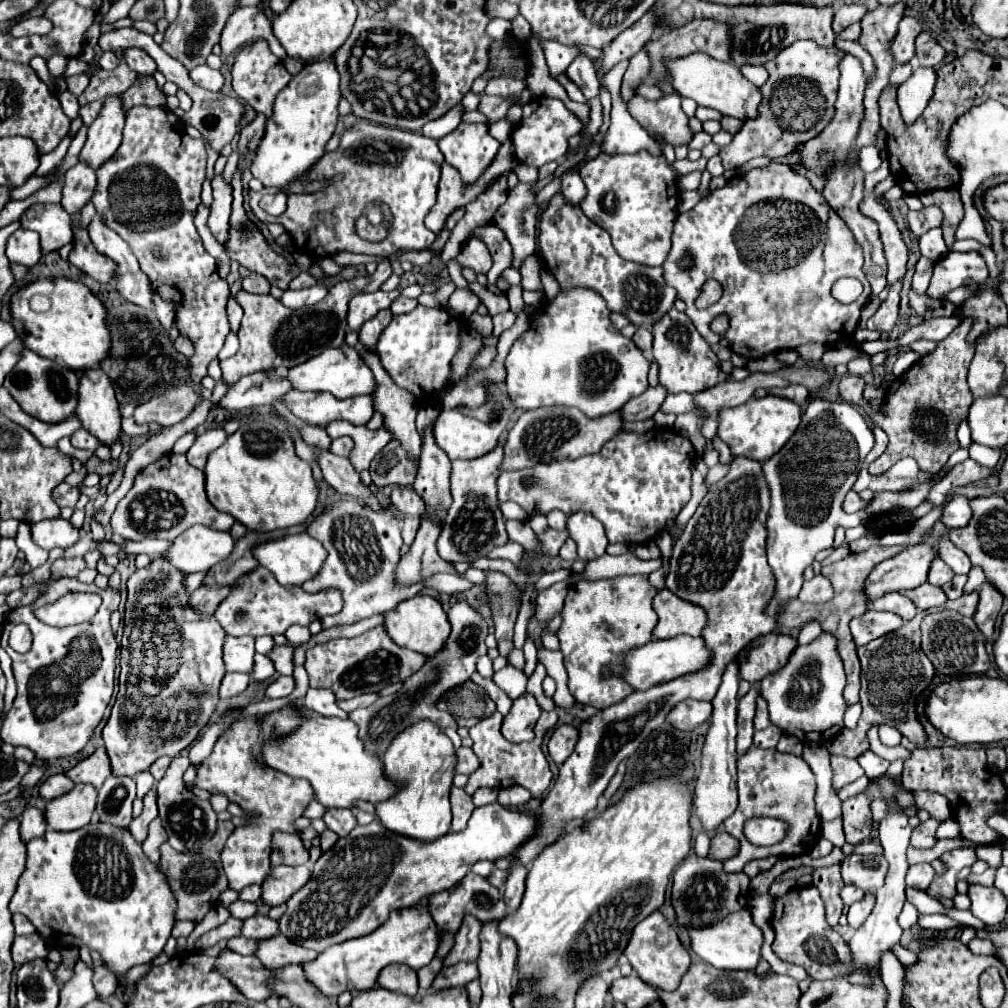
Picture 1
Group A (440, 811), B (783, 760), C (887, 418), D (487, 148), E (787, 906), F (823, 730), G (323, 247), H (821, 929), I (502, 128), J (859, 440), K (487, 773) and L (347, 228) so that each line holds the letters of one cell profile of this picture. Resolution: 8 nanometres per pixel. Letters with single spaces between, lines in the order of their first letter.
A
B
C
D
E H
F
G L
I
J
K

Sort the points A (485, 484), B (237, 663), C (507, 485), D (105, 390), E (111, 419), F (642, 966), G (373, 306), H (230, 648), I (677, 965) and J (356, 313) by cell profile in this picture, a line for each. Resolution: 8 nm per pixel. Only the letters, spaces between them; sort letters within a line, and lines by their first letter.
A
B H
C
D E
F I
G J

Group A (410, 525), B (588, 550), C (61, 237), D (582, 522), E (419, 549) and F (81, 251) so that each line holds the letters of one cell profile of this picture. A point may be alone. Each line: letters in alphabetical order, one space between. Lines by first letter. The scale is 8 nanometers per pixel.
A
B D
C
E
F

